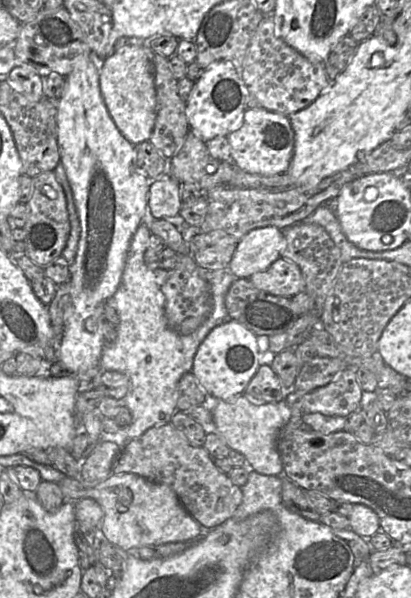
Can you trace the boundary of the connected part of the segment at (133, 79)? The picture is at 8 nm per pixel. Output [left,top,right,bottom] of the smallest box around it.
[99,44,156,145]

